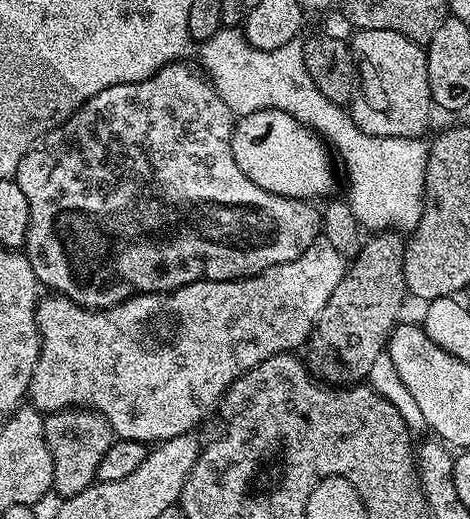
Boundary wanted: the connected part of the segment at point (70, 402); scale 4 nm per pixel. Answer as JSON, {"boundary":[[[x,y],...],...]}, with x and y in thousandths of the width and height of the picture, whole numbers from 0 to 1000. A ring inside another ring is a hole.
{"boundary":[[[674,461],[634,499],[617,507],[600,507],[574,514],[538,534],[517,534],[511,541],[423,541],[404,545],[366,565],[294,565],[287,572],[270,572],[232,595],[179,595],[166,584],[126,568],[94,568],[77,584],[77,628],[85,640],[85,682],[81,699],[72,707],[68,736],[60,748],[57,771],[68,786],[83,788],[87,796],[121,796],[128,788],[157,788],[177,784],[196,788],[234,815],[240,836],[260,850],[302,850],[309,854],[338,854],[362,846],[370,838],[411,832],[417,817],[443,796],[443,786],[457,782],[477,763],[496,738],[517,719],[530,719],[549,699],[574,692],[594,680],[617,680],[653,659],[664,634],[677,622],[677,607],[685,607],[685,592],[702,584],[702,568],[711,568],[711,553],[728,545],[736,499],[702,468]]]}

